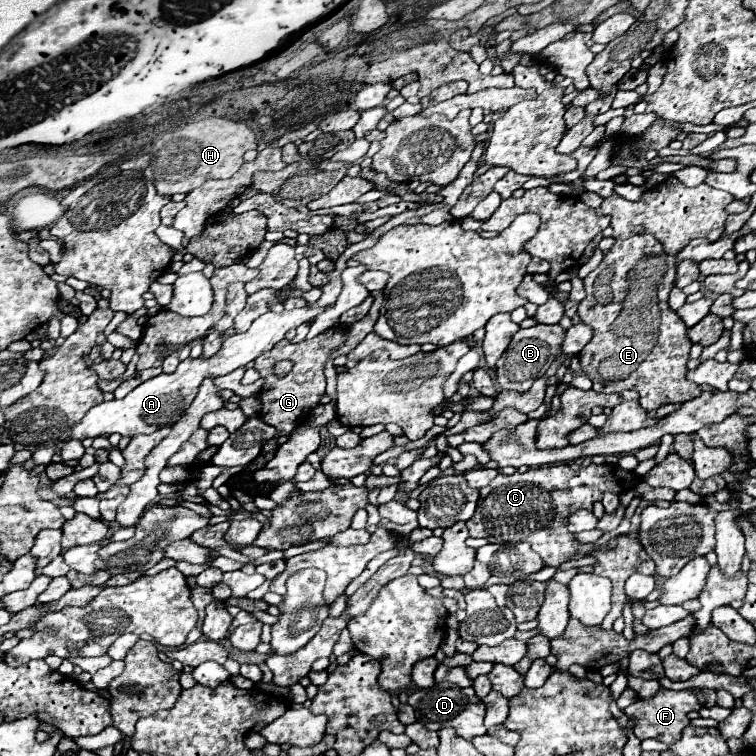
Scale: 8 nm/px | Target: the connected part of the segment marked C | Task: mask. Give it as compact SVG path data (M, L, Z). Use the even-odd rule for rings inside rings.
M549 465L539 469L529 469L525 473L513 473L513 475L497 475L487 487L479 489L481 501L477 503L477 513L467 521L467 529L471 537L483 537L489 543L521 543L527 541L533 545L533 551L541 555L545 565L559 567L561 563L569 561L577 549L583 545L577 541L577 537L567 529L569 517L579 509L593 509L593 503L601 499L605 491L623 493L627 485L635 485L635 477L629 471L623 471L619 465L589 465L581 469L573 469L569 465Z

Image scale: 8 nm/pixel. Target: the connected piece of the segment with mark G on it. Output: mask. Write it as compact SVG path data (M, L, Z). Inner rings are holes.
M373 293L375 301L369 309L369 313L361 319L355 321L351 325L341 325L341 327L331 327L325 333L313 337L313 339L305 339L301 343L291 343L289 339L283 339L275 344L275 347L267 353L255 359L255 369L259 371L259 375L263 377L263 389L261 389L261 419L269 425L273 425L275 429L279 429L279 435L289 435L297 425L301 425L301 421L305 421L311 415L311 409L319 405L319 399L325 395L325 363L329 359L335 359L339 355L347 355L351 351L351 347L347 343L359 343L361 339L365 339L371 331L373 325L379 317L379 309L383 303L383 293ZM281 359L291 359L295 363L293 371L285 377L275 377L273 373L273 363L281 361Z

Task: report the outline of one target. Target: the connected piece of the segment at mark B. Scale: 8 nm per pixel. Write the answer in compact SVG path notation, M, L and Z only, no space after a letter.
M535 325L529 329L519 329L511 343L509 349L499 357L497 361L497 383L501 385L501 389L513 389L513 391L529 391L531 383L545 375L547 367L553 363L557 349L561 347L565 337L565 331L561 329L561 325Z

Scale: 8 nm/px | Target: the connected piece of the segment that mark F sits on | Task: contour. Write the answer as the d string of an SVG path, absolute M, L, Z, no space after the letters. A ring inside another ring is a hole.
M661 689L651 699L637 699L633 705L629 705L625 709L625 715L633 719L635 723L633 732L641 741L655 738L659 741L665 741L665 743L675 743L675 741L681 739L681 731L690 724L687 713L689 711L699 711L699 709L701 709L701 705L691 691Z

